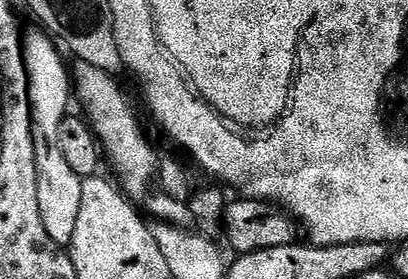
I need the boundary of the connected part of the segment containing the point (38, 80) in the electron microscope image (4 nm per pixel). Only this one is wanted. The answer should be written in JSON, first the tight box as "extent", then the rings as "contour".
{"extent":[21,28,83,246],"contour":[[[37,28],[30,32],[28,29],[24,33],[21,53],[25,55],[25,69],[29,79],[29,113],[33,119],[39,218],[43,218],[43,230],[47,230],[49,237],[55,243],[67,246],[71,238],[75,238],[75,221],[79,218],[79,205],[83,202],[83,178],[71,170],[67,157],[63,155],[63,146],[59,143],[61,127],[71,112],[71,72],[67,64],[65,68],[62,49],[55,43],[54,37],[48,31]]]}

